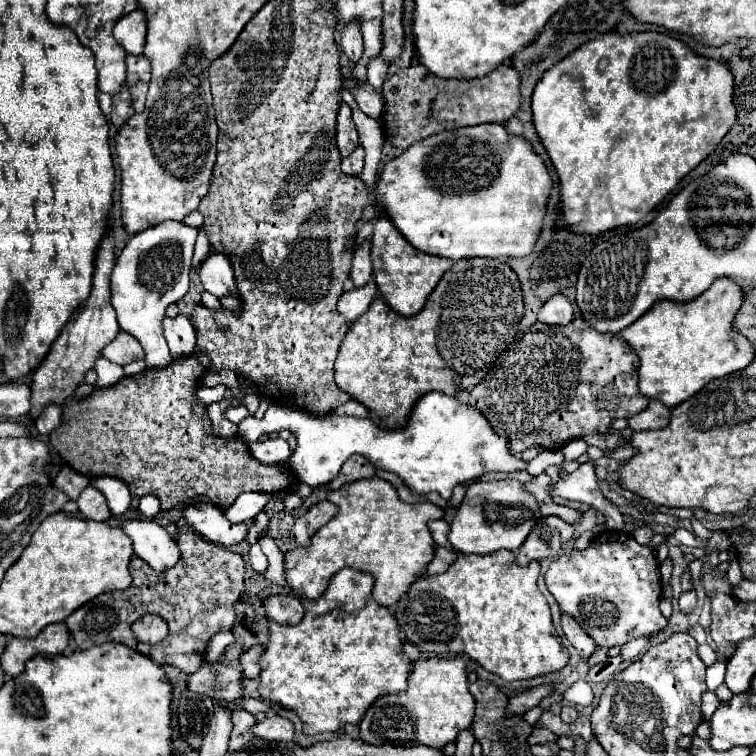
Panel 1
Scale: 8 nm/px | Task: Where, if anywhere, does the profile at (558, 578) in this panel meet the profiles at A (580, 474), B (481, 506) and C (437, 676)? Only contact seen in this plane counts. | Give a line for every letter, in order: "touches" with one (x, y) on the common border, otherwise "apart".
A: touches (616, 529)
B: apart
C: apart

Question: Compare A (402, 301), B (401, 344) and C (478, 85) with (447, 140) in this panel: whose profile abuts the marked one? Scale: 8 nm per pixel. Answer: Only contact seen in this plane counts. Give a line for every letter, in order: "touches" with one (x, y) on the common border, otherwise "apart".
A: touches (411, 243)
B: touches (482, 256)
C: touches (450, 130)

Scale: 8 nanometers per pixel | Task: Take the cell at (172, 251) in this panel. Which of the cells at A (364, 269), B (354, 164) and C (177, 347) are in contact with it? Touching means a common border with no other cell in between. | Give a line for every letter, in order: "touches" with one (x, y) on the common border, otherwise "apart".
A: apart
B: apart
C: touches (165, 339)

